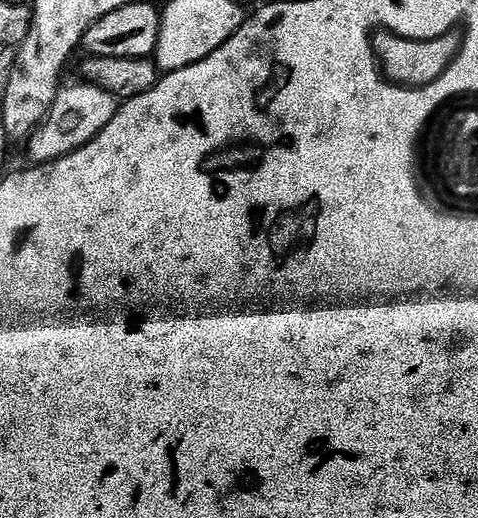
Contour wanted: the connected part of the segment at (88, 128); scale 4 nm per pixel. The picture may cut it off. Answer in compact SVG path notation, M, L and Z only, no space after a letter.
M93 82L82 83L84 84L74 84L71 88L59 87L58 96L54 99L54 105L50 107L50 113L28 138L30 156L34 159L31 161L59 160L69 152L75 152L77 148L84 147L89 140L101 134L102 127L118 111L119 101L110 89Z

